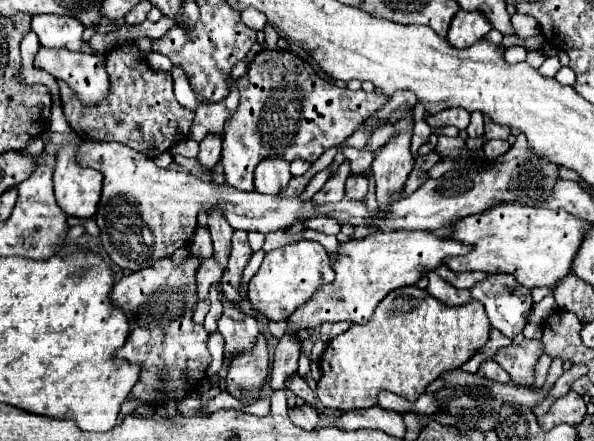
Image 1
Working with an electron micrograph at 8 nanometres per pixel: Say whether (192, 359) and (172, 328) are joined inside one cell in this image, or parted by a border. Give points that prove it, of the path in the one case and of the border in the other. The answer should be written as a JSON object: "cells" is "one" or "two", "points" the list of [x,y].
{"cells":"one","points":[[189,350]]}

